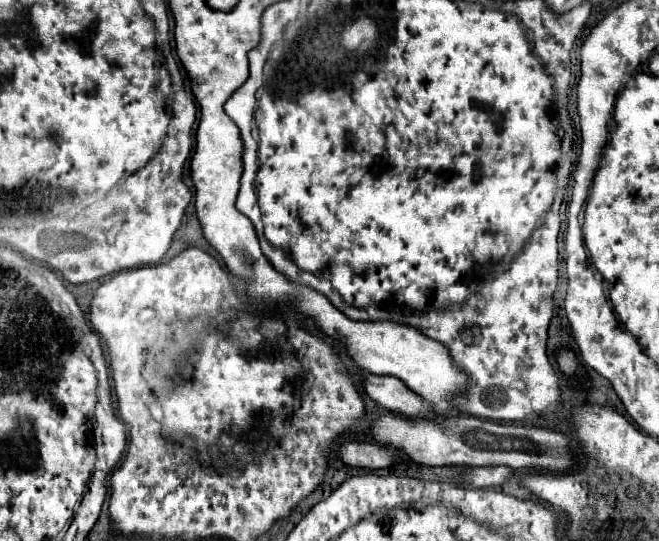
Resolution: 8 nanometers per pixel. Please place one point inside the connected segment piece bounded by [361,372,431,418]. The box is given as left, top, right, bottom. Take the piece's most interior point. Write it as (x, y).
(390, 392)

